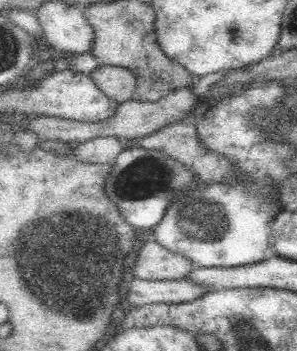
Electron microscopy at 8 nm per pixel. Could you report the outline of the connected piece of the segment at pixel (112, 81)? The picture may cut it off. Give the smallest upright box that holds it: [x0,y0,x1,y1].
[88,64,134,103]

